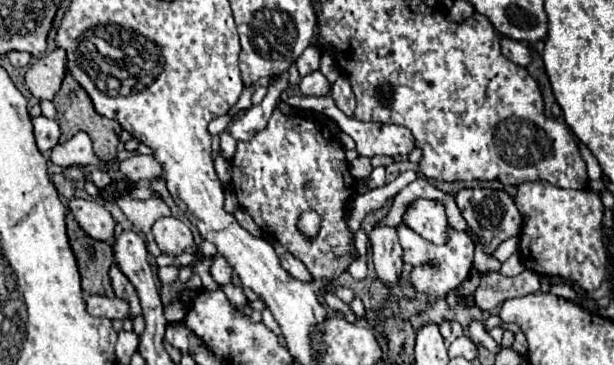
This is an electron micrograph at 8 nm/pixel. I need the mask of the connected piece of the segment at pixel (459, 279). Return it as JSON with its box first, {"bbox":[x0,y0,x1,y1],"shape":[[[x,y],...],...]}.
{"bbox":[399,225,475,299],"shape":[[[401,225],[399,227],[399,241],[401,241],[401,247],[403,247],[403,261],[413,265],[411,287],[415,287],[417,293],[423,293],[431,299],[433,297],[443,297],[447,291],[457,289],[463,281],[469,279],[471,269],[473,269],[475,245],[473,245],[473,241],[467,233],[457,231],[449,225],[447,227],[447,243],[433,245],[433,243],[427,243],[427,239],[417,235],[409,227]]]}

